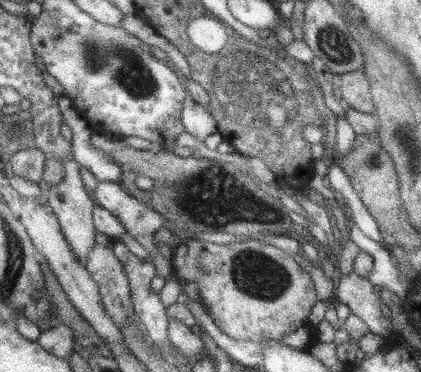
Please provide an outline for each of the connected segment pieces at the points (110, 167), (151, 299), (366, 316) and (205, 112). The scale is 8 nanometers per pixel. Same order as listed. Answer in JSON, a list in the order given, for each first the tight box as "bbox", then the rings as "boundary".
[{"bbox":[58,95,121,183],"boundary":[[[58,95],[58,105],[64,122],[73,132],[72,150],[73,159],[92,172],[98,181],[118,183],[121,175],[121,166],[108,154],[95,148],[91,143],[90,128],[85,118],[82,118],[72,101],[65,95]]]},{"bbox":[112,240,173,354],"boundary":[[[118,240],[112,251],[115,253],[116,258],[123,265],[124,272],[126,273],[131,301],[133,304],[133,309],[137,318],[139,318],[139,322],[141,326],[145,328],[145,332],[147,332],[147,338],[155,344],[155,346],[159,346],[159,348],[163,348],[167,354],[171,354],[171,348],[173,348],[172,342],[170,342],[168,327],[169,327],[169,316],[167,315],[167,308],[162,304],[161,298],[158,293],[155,293],[150,288],[150,281],[154,276],[156,276],[155,266],[154,264],[142,260],[139,257],[135,256],[128,250],[128,248],[124,245],[122,240]]]},{"bbox":[334,272,394,338],"boundary":[[[355,272],[342,276],[338,289],[334,290],[336,298],[368,326],[368,331],[388,338],[394,332],[393,324],[380,311],[382,300],[374,291],[374,285]]]},{"bbox":[181,95,219,144],"boundary":[[[189,95],[184,100],[181,121],[185,126],[185,131],[189,132],[197,140],[200,140],[201,144],[204,144],[204,140],[208,136],[219,132],[217,120],[213,119],[211,111],[194,102]]]}]

